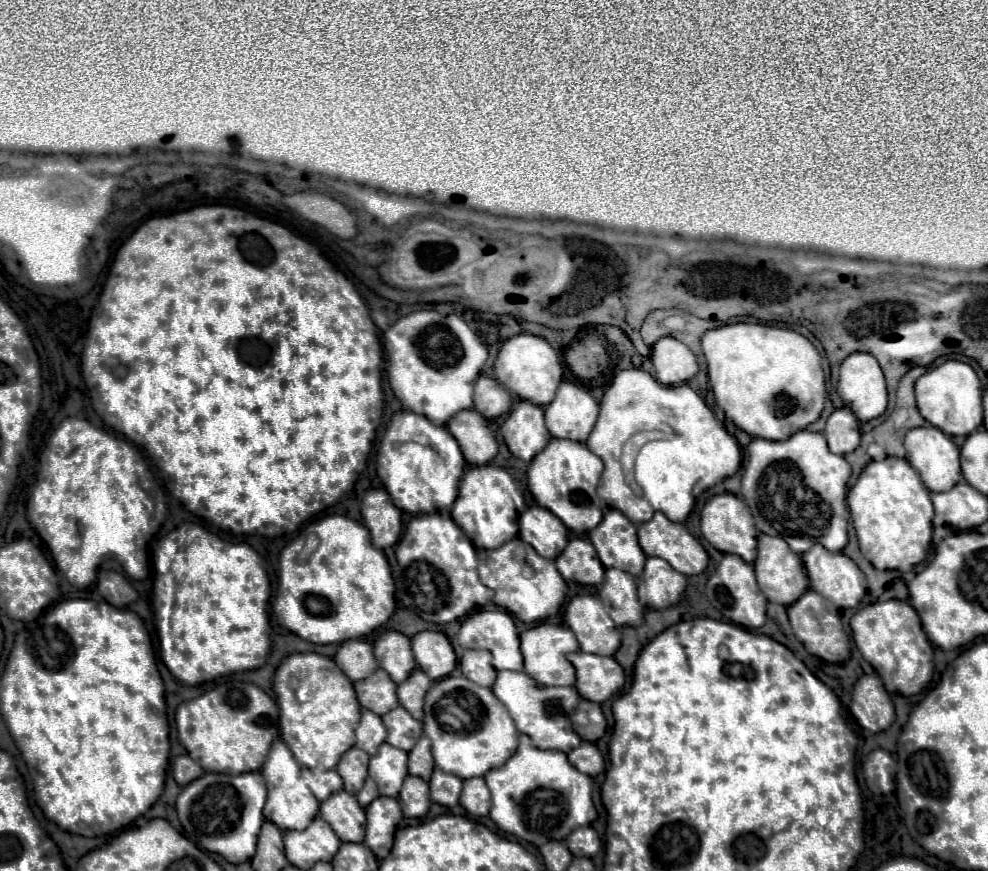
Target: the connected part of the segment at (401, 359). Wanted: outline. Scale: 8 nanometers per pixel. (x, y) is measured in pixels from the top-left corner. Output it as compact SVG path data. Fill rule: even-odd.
M433 310L413 312L383 334L383 346L389 358L387 378L403 408L429 416L435 424L447 424L453 412L473 408L473 380L489 352L461 316L441 316Z

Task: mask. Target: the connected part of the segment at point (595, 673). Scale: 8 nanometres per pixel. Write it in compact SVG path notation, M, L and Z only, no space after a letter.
M573 652L567 656L575 666L577 692L591 702L605 702L625 682L623 668L611 656L597 656L587 652Z

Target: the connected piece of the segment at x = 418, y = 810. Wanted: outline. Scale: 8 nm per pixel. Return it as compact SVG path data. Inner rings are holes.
M407 776L397 800L407 818L423 818L431 806L429 784L419 776Z

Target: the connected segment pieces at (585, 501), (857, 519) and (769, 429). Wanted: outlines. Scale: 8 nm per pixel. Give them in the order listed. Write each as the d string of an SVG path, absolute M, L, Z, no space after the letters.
M551 438L545 450L541 450L529 464L527 484L537 504L551 510L569 530L589 532L603 516L603 502L597 496L603 462L585 444L575 440Z
M885 458L881 462L869 462L861 476L857 478L855 486L847 494L847 506L851 512L853 526L857 530L859 546L863 556L877 568L877 570L901 570L909 572L915 564L923 562L927 556L927 548L931 544L931 518L933 518L933 504L929 490L921 482L917 470L905 458Z
M741 322L705 332L701 344L715 402L743 432L767 440L787 440L819 418L827 394L821 356L799 332Z

